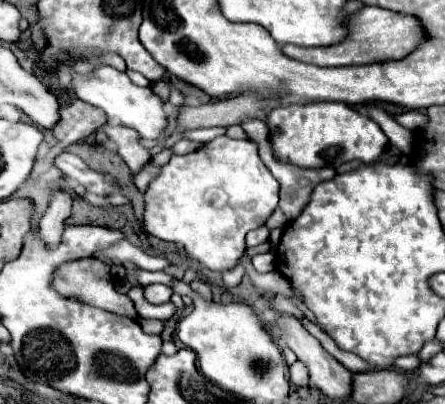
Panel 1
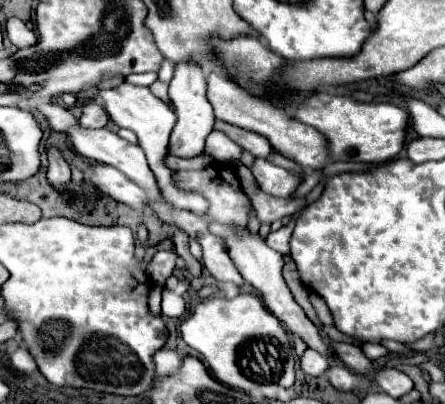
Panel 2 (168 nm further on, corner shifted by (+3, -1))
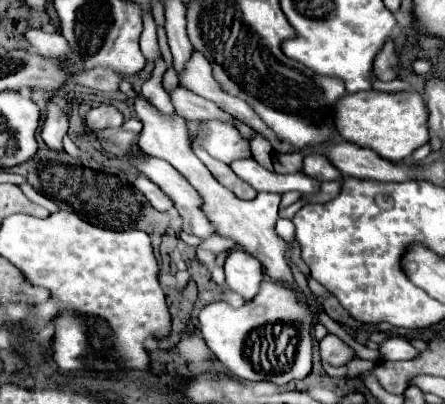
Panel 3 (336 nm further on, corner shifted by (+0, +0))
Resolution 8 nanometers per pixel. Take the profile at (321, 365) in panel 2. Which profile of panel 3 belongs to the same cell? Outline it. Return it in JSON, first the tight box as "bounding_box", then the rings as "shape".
{"bounding_box":[318,334,352,366],"shape":[[[334,334],[322,338],[318,350],[320,350],[320,360],[328,362],[330,366],[344,366],[352,360],[352,350]]]}

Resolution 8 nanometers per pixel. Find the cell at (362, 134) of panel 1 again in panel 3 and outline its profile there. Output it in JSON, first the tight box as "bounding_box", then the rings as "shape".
{"bounding_box":[334,90,428,162],"shape":[[[410,90],[410,92],[358,92],[342,96],[334,106],[334,126],[336,132],[348,140],[356,142],[358,146],[374,150],[378,156],[398,162],[410,156],[416,148],[428,142],[428,112],[424,98]]]}

